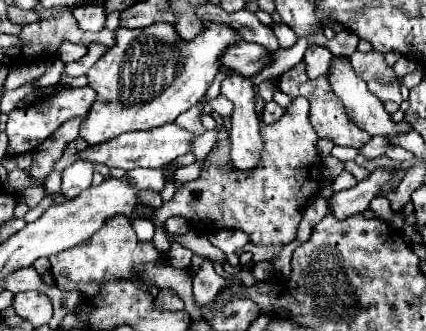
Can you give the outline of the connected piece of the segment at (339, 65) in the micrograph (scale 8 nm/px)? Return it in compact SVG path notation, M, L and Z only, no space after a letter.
M333 56L331 58L331 66L329 66L329 84L335 92L335 96L345 104L345 110L349 114L349 118L359 126L363 128L365 132L369 132L371 136L395 136L395 134L405 134L409 132L409 126L405 122L391 122L391 116L385 114L385 108L383 108L383 102L367 88L367 84L355 74L353 66L349 64L349 60L345 56Z

